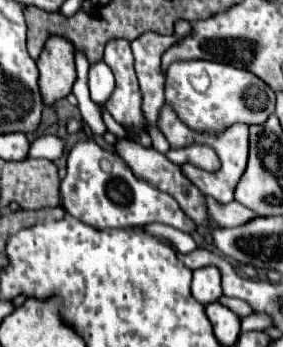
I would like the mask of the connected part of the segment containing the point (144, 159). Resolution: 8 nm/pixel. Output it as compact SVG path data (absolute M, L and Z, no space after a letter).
M116 139L116 143L114 143L114 149L116 149L116 153L124 159L124 163L132 169L132 173L136 173L136 177L140 177L140 179L144 179L144 181L152 181L152 185L156 187L156 189L160 189L160 191L164 191L164 193L168 193L168 195L172 195L176 201L178 201L178 205L182 207L182 209L186 209L186 213L192 217L192 221L196 221L198 225L206 225L208 223L208 213L204 213L204 195L196 189L196 185L192 185L192 181L188 181L186 177L184 177L184 173L180 173L180 167L178 165L174 165L174 163L170 163L162 153L158 153L156 149L152 149L152 147L144 147L144 145L140 145L138 141L134 141L134 139Z

